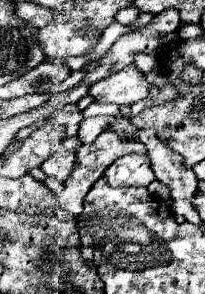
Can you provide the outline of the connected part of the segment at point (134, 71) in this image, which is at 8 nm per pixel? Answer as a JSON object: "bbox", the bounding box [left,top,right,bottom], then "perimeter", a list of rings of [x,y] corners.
{"bbox":[89,66,153,104],"perimeter":[[[127,66],[89,88],[89,94],[97,98],[97,102],[113,102],[113,104],[135,104],[145,100],[153,90],[153,84],[145,80],[145,74],[139,72],[137,66]]]}

